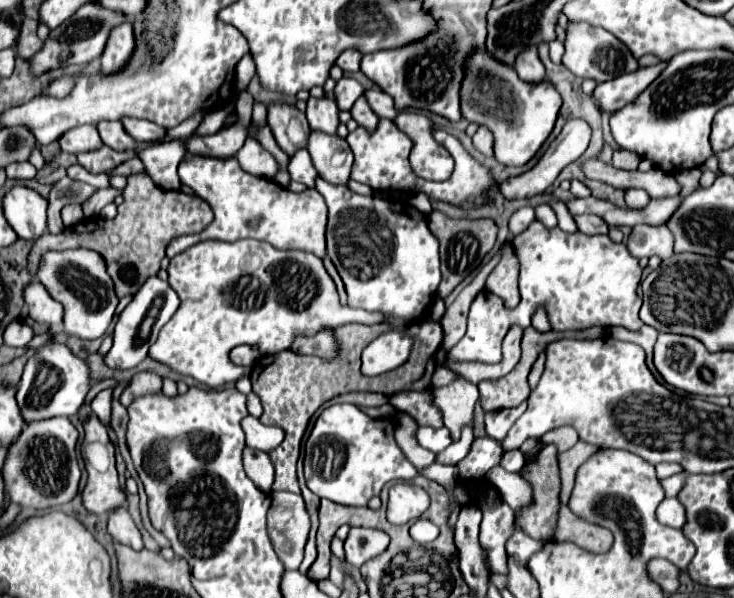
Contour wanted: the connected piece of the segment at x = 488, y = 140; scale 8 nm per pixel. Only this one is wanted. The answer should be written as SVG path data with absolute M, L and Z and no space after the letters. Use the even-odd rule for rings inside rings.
M479 126L479 130L473 134L473 144L485 156L493 156L493 132L487 126Z

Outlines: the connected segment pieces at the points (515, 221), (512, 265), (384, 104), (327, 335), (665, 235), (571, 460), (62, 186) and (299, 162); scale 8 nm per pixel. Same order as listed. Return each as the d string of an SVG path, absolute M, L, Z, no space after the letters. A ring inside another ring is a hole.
M529 206L519 208L519 210L511 216L511 220L509 220L509 230L511 230L511 234L513 234L513 236L521 234L521 230L525 230L533 220L535 220L535 210L533 210L533 208L529 208Z
M509 246L501 258L501 262L495 266L495 270L487 278L487 290L497 294L505 308L513 308L519 304L519 286L517 286L517 276L519 276L519 264L513 254L513 248Z
M365 90L365 96L367 96L367 102L369 102L369 106L373 108L373 112L377 116L385 116L389 120L395 120L399 116L399 110L395 108L393 98L387 96L385 92L381 92L381 90Z
M323 330L317 336L299 336L291 348L297 354L315 354L321 358L333 358L337 354L333 330Z
M643 224L633 228L627 248L637 258L659 256L661 260L665 260L667 256L673 256L673 234L669 232L667 226Z
M577 442L575 448L559 454L559 468L561 468L561 504L569 502L573 484L575 484L575 472L583 464L583 460L589 460L593 452L597 452L599 446L595 444L583 444Z
M63 178L59 180L49 196L49 232L59 234L65 226L61 220L61 210L69 204L83 204L85 200L89 200L93 194L97 192L97 188L85 184L85 182L77 182L71 178Z
M299 150L295 152L295 156L291 156L289 174L291 174L291 180L303 182L307 188L313 188L317 180L317 170L313 168L313 160L307 150Z

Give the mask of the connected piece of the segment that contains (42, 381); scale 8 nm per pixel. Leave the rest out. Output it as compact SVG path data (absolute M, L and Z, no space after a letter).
M53 344L45 346L39 354L27 360L23 376L17 386L17 404L27 424L55 416L73 416L79 412L91 386L93 378L89 362L85 358L75 356L67 346Z

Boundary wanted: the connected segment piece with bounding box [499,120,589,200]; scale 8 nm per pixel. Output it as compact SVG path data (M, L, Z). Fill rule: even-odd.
M569 120L561 134L551 142L551 146L547 148L547 152L541 156L541 160L537 162L535 168L531 168L529 172L521 174L521 176L515 176L515 178L509 178L505 182L499 184L499 192L505 196L505 198L531 198L531 196L537 196L537 194L543 194L559 176L559 172L569 166L571 162L575 162L587 148L589 144L589 126L583 122L583 120Z

